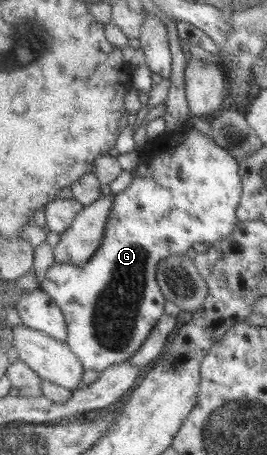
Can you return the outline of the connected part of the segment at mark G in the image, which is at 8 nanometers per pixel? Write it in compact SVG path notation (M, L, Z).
M183 123L163 135L165 149L177 155L140 155L131 173L130 185L114 195L104 242L95 255L81 265L56 262L40 285L51 294L65 314L69 332L66 342L70 348L81 359L85 369L100 374L129 361L163 315L165 301L162 291L157 289L156 268L159 260L169 255L184 254L193 243L207 246L225 239L238 222L235 210L242 192L239 161L190 123Z

